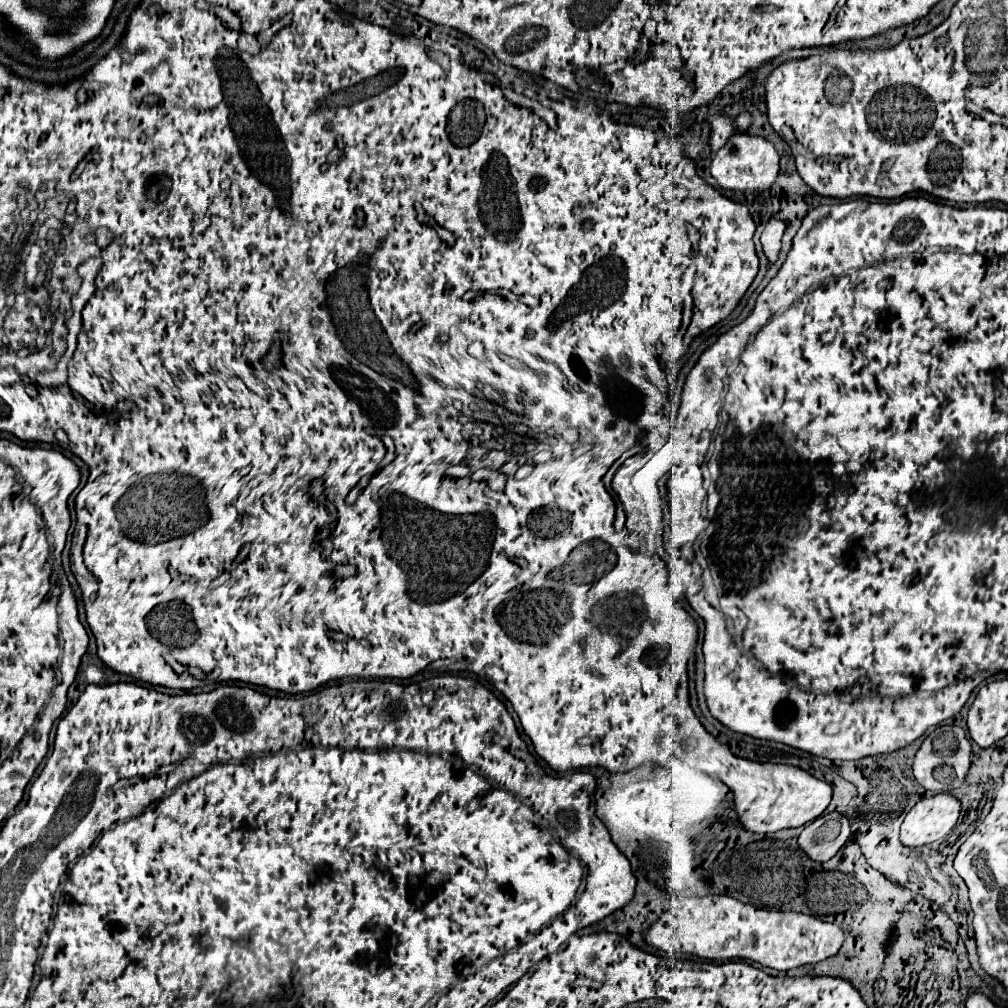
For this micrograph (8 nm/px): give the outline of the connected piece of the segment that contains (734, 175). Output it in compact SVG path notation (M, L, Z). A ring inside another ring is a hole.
M734 132L726 144L714 154L710 172L718 180L724 190L740 190L740 192L762 192L770 188L778 176L780 156L774 144L762 136L752 136L744 132Z

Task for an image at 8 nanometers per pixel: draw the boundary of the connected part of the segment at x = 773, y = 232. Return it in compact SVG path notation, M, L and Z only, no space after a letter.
M770 218L768 224L766 224L766 228L764 228L764 232L762 232L762 236L760 236L764 254L766 254L766 258L770 262L774 262L776 256L778 256L778 252L780 252L780 238L782 238L784 230L786 230L786 224L782 220Z

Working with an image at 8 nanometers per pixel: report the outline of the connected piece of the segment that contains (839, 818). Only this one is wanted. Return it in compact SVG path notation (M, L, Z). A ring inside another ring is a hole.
M840 812L822 814L800 834L798 844L816 862L830 860L850 838L850 822Z

